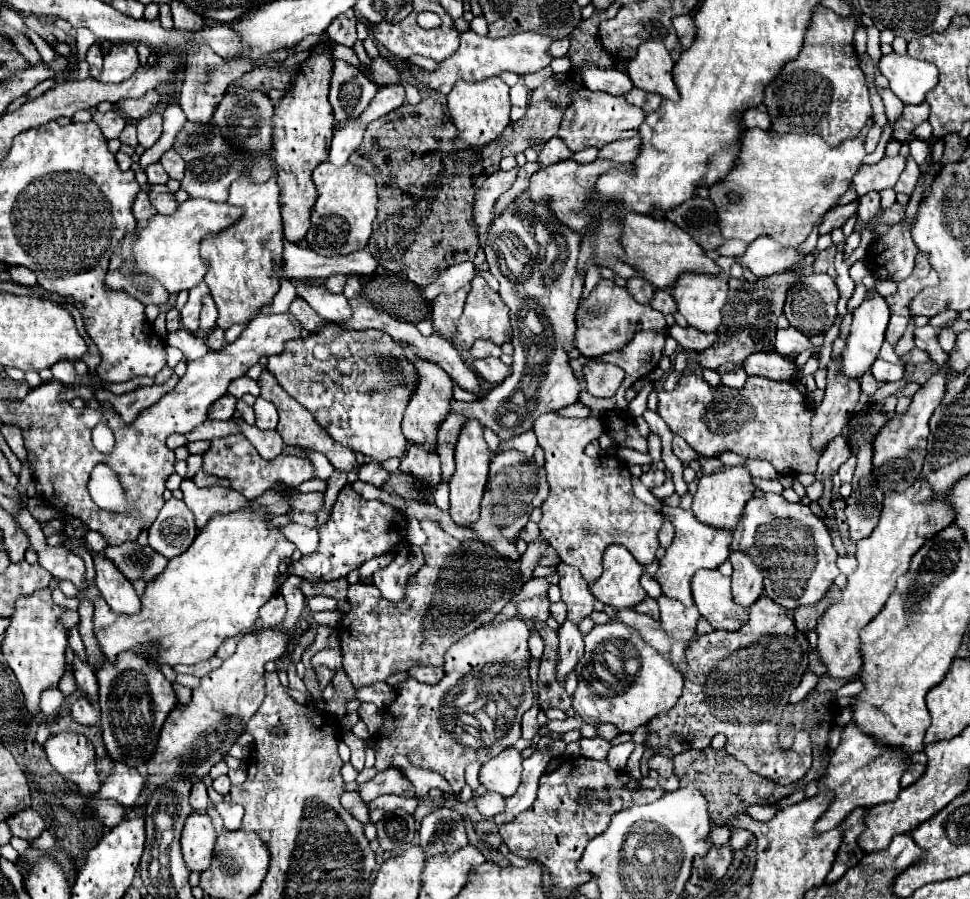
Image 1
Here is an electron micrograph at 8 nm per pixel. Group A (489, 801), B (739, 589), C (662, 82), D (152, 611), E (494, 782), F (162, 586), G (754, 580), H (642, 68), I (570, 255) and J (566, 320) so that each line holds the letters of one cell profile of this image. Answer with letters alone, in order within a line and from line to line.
A
B G
C H
D F
E
I J

